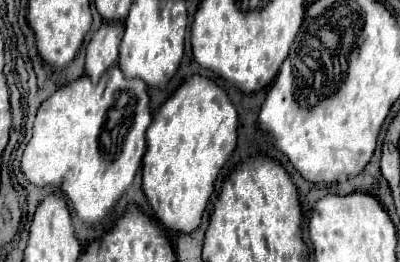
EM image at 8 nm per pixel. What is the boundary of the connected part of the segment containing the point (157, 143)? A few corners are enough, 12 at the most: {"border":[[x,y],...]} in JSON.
{"border":[[193,76],[153,116],[143,192],[193,232],[239,114]]}

